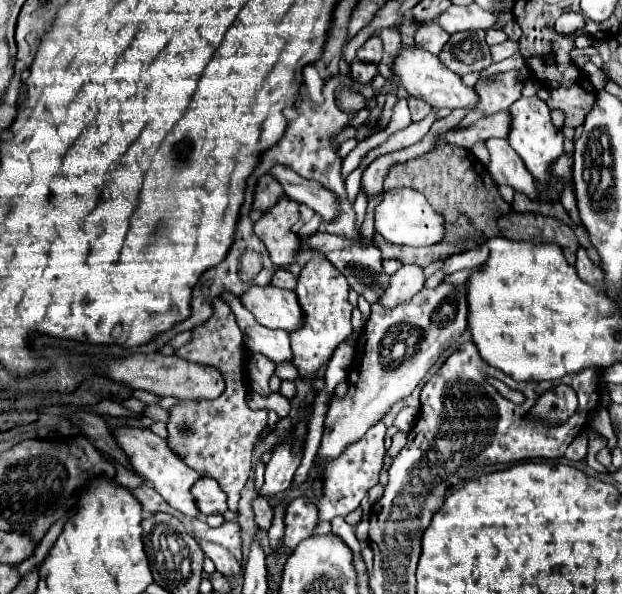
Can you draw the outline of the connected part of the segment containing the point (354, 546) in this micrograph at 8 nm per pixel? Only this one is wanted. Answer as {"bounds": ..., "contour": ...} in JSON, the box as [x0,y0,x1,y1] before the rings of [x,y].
{"bounds":[331,517,361,553],"contour":[[[335,517],[331,521],[332,531],[336,533],[352,551],[361,553],[361,546],[355,536],[355,528],[349,525],[342,517]]]}

